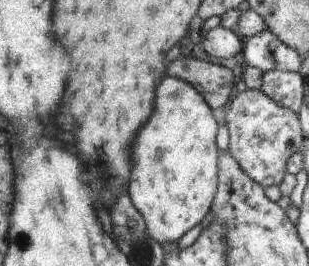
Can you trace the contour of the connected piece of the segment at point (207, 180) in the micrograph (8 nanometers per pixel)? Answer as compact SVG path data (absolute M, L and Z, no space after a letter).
M165 79L161 83L161 95L157 95L157 119L145 127L141 143L137 143L137 179L133 179L133 191L129 197L141 213L151 239L161 245L179 241L189 229L199 225L211 211L213 197L217 193L217 145L215 145L217 121L207 107L207 100L199 90L185 80Z

